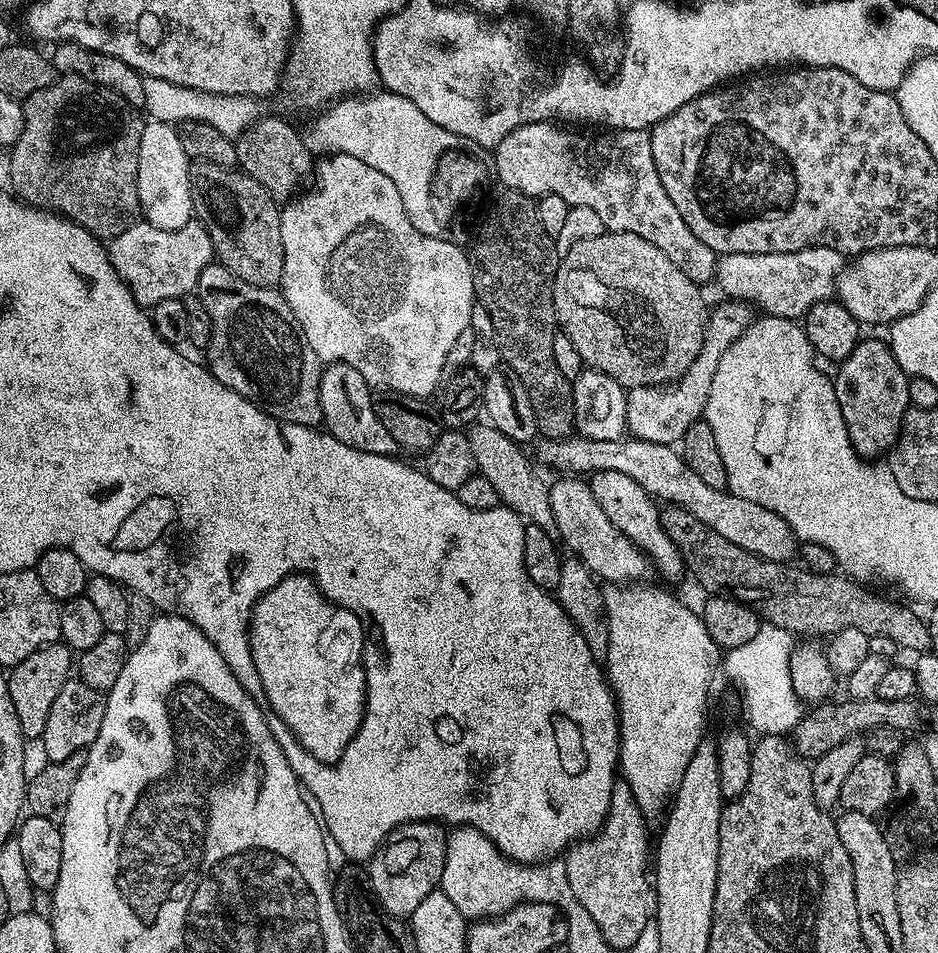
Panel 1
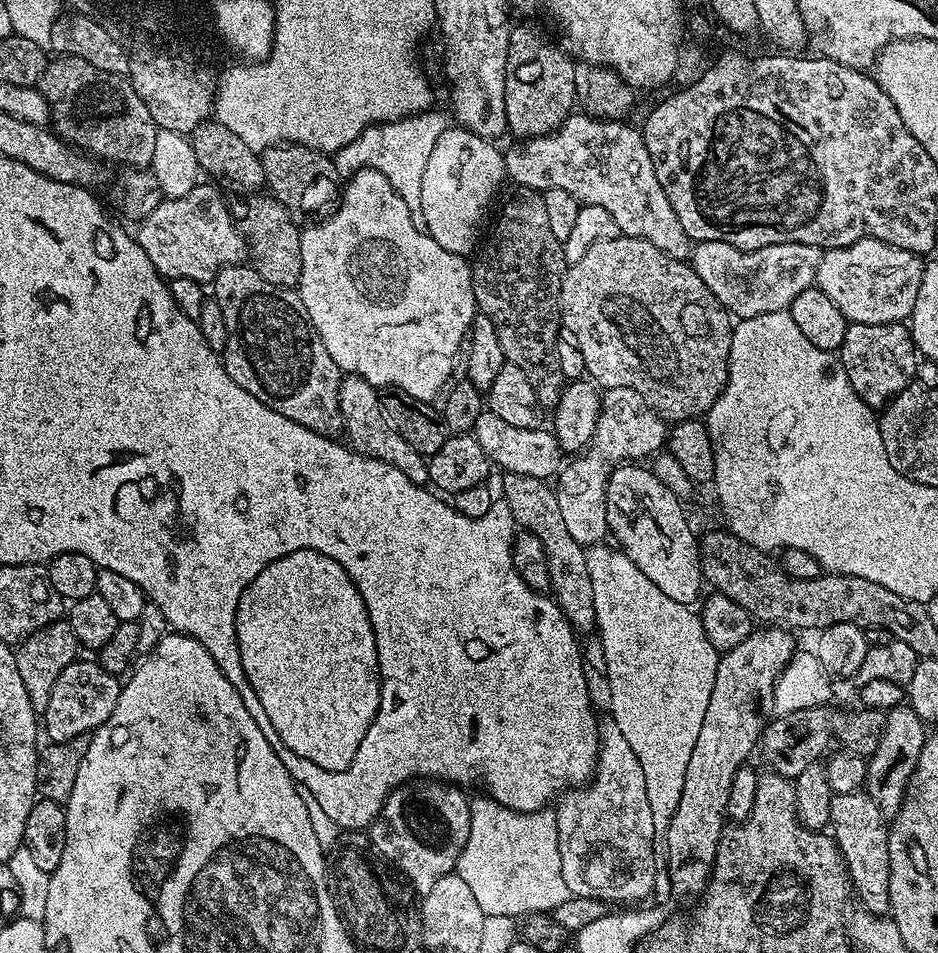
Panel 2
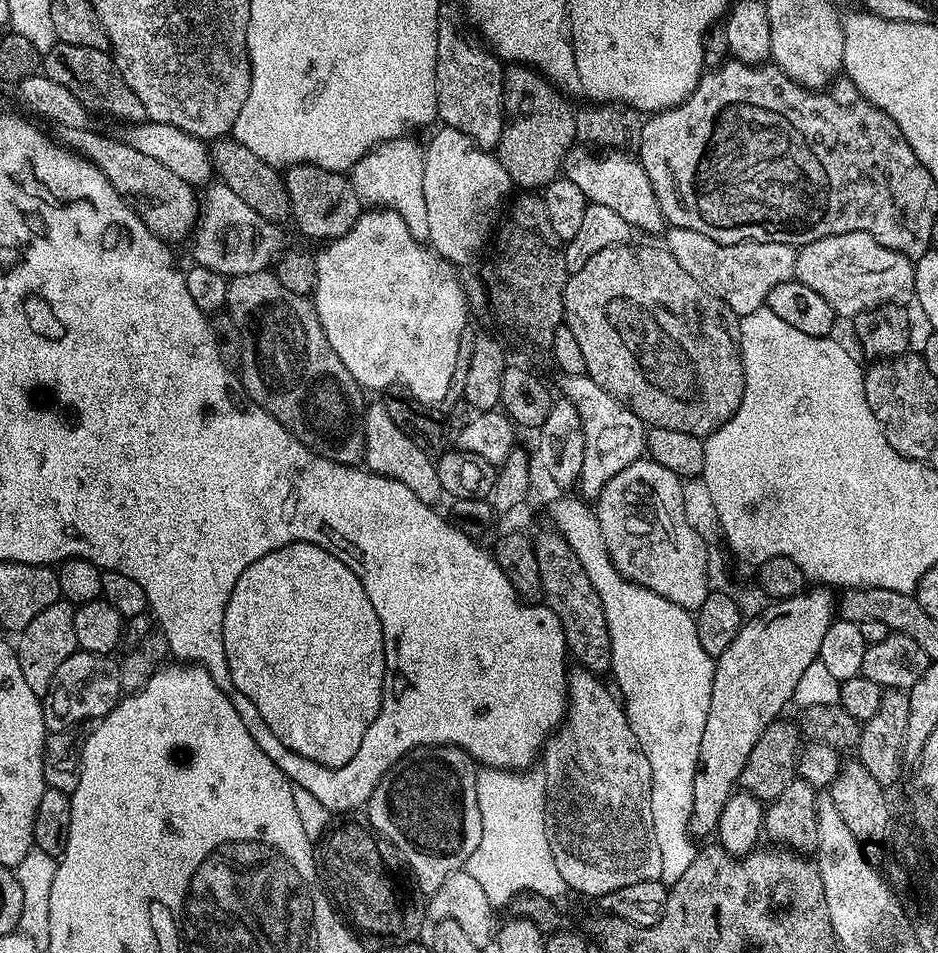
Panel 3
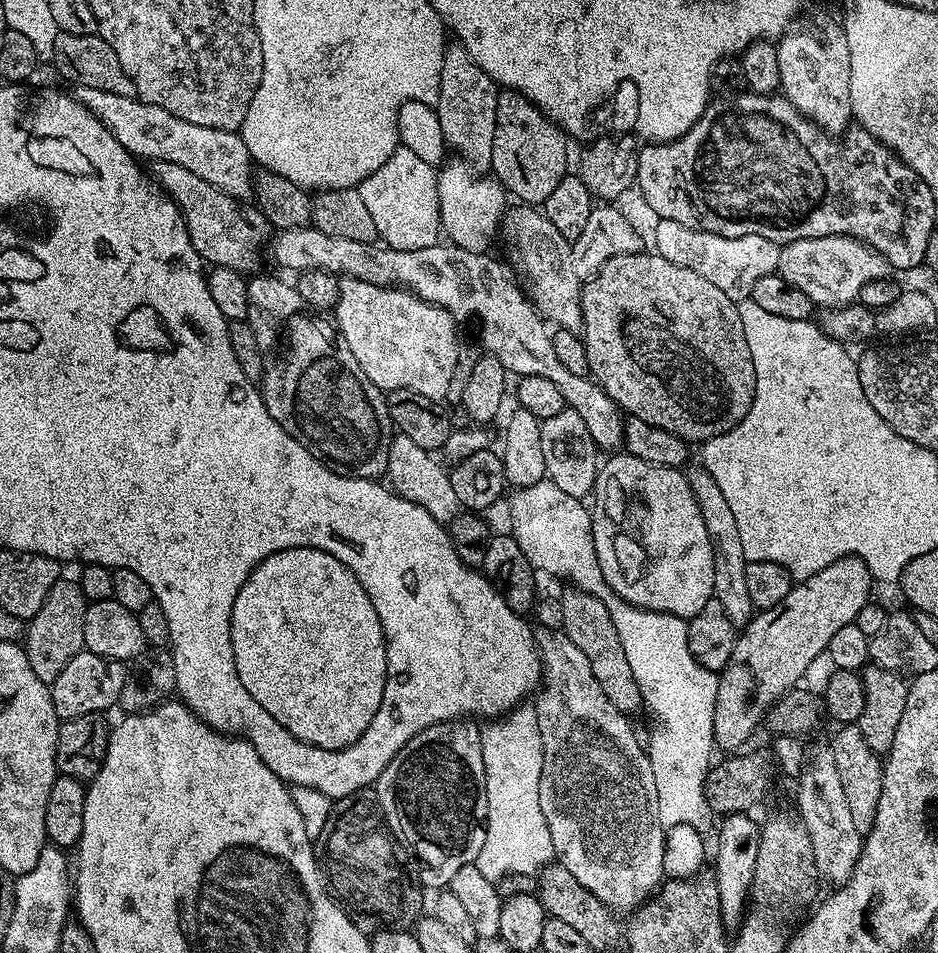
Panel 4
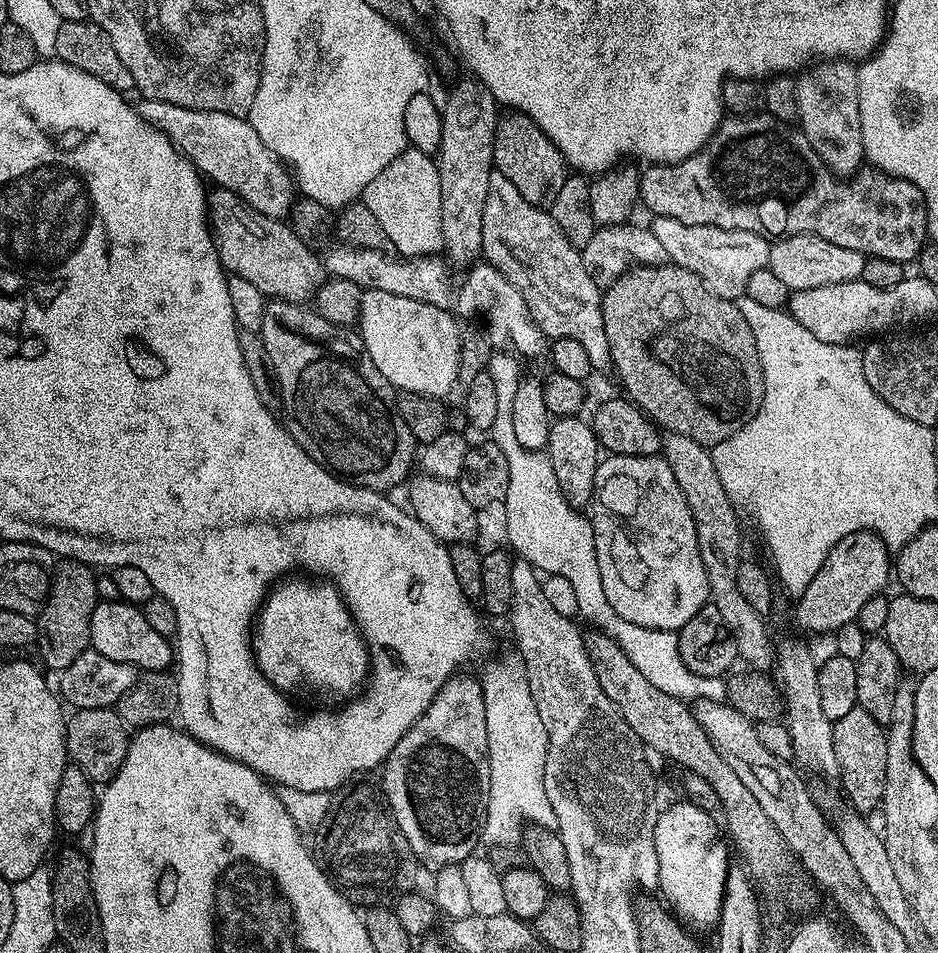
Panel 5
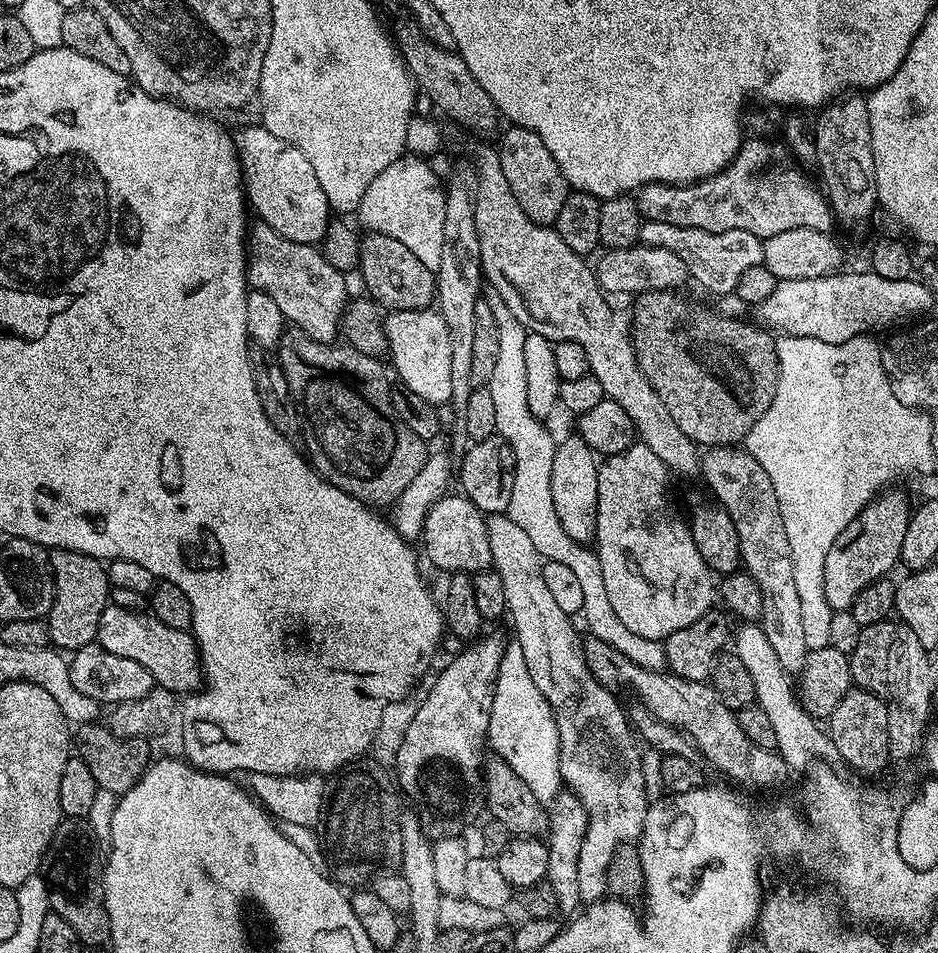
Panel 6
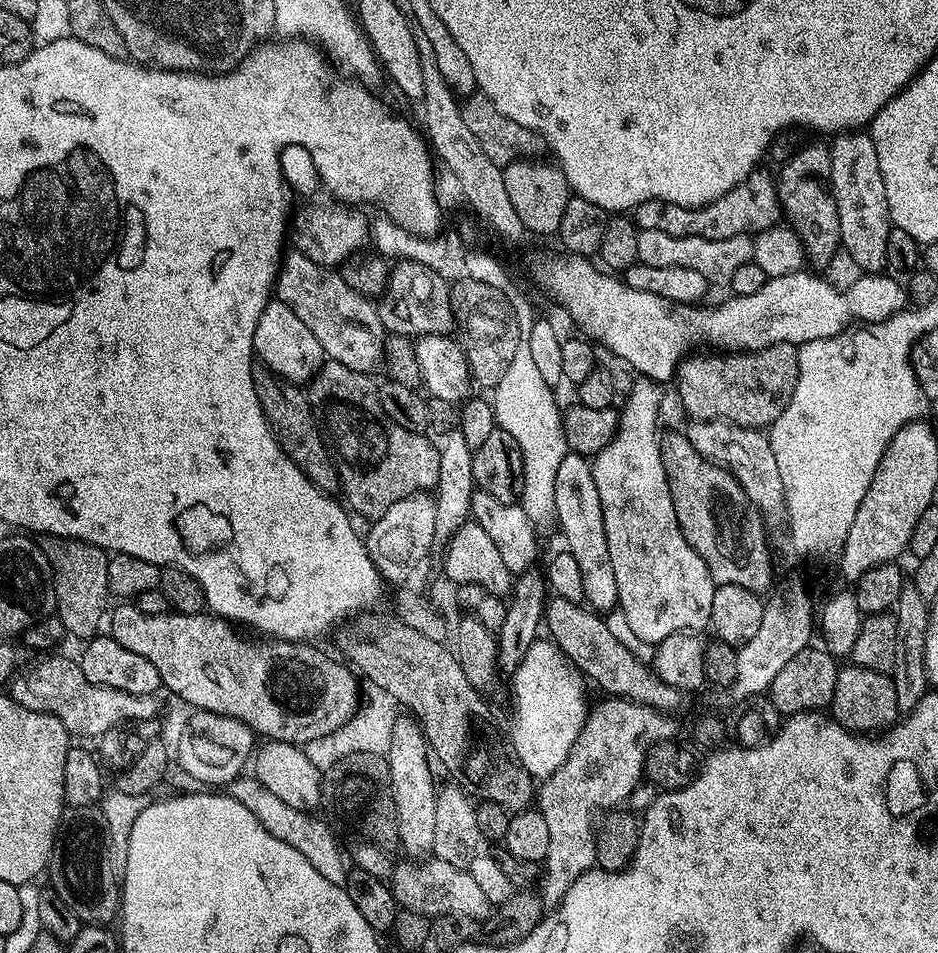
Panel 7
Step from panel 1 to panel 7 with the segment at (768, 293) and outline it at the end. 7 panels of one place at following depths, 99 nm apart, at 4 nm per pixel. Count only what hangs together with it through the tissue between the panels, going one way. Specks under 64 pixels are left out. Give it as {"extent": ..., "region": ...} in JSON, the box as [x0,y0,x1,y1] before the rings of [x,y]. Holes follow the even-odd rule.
{"extent":[638,230,752,285],"region":[[[662,230],[638,231],[638,261],[646,266],[686,266],[702,274],[713,285],[723,285],[738,270],[738,266],[752,263],[752,236],[735,236],[734,238],[674,238],[662,234]]]}

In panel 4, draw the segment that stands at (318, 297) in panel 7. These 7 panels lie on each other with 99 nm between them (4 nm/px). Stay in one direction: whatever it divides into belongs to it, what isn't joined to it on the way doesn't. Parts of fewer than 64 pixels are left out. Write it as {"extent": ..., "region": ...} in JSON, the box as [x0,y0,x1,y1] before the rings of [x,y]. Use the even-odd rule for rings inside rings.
{"extent":[159,162,260,274],"region":[[[164,162],[159,168],[160,180],[168,187],[167,195],[175,200],[180,209],[190,242],[201,261],[241,274],[255,273],[256,263],[260,260],[260,236],[248,221],[247,214],[236,205],[239,204],[237,197],[226,195],[218,190],[218,186],[210,186],[206,178],[198,178],[198,174],[190,174],[190,170],[177,164]]]}

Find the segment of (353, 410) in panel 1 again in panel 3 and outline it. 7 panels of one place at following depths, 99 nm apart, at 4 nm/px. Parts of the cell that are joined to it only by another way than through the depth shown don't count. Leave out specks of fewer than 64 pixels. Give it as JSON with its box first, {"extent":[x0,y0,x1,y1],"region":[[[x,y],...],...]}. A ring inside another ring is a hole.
{"extent":[363,402,446,508],"region":[[[382,402],[369,403],[364,410],[364,458],[363,467],[369,472],[377,472],[380,476],[389,476],[392,480],[402,482],[407,486],[426,506],[436,508],[440,499],[445,499],[446,493],[442,482],[438,482],[438,470],[436,460],[427,452],[423,452],[386,414],[386,406]]]}

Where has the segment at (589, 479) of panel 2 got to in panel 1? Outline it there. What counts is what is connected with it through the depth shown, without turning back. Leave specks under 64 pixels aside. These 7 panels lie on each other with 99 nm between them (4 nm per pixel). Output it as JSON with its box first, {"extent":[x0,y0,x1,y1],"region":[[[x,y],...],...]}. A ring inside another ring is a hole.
{"extent":[550,298,754,582],"region":[[[731,298],[725,299],[723,302],[725,304],[720,304],[717,308],[715,305],[711,309],[708,329],[704,332],[704,349],[701,350],[699,357],[683,380],[675,381],[671,390],[665,390],[660,386],[627,389],[626,428],[635,439],[675,445],[677,442],[683,441],[686,430],[692,423],[703,417],[712,375],[722,354],[746,331],[754,319],[753,305]],[[568,474],[565,480],[560,480],[557,484],[551,485],[550,505],[553,507],[554,518],[556,519],[555,531],[560,532],[560,536],[564,539],[564,544],[569,548],[568,552],[581,560],[588,567],[589,571],[600,577],[606,582],[640,582],[645,579],[648,568],[650,572],[650,561],[632,540],[626,538],[616,529],[614,522],[610,522],[610,518],[606,518],[606,510],[602,510],[602,506],[594,498],[591,483],[575,480],[575,475]]]}

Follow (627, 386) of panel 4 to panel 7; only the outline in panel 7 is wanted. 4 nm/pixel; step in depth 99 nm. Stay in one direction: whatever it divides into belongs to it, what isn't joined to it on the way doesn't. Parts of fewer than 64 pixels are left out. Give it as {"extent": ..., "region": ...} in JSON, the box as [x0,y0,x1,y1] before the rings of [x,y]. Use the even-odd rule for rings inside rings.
{"extent":[674,344,798,430],"region":[[[775,344],[757,352],[712,350],[707,354],[685,356],[674,377],[680,404],[692,418],[764,430],[786,410],[798,378],[797,345]]]}

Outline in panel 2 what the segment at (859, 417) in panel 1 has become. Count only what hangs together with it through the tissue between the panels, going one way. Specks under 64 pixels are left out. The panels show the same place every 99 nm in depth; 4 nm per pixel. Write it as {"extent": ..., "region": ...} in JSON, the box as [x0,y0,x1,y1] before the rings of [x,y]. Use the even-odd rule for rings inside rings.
{"extent":[838,323,918,410],"region":[[[849,323],[846,338],[838,350],[838,359],[850,378],[850,386],[873,410],[883,409],[894,397],[916,380],[918,353],[907,323],[854,324]]]}

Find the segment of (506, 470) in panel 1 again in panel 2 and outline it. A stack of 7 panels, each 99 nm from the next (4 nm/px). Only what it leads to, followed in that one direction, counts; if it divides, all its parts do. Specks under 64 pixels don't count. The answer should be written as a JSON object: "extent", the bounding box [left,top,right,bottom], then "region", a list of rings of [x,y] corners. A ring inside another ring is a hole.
{"extent":[502,472,596,634],"region":[[[509,472],[502,478],[504,492],[502,498],[504,503],[510,506],[512,517],[521,529],[533,532],[542,542],[542,548],[546,550],[547,574],[550,575],[550,592],[553,599],[577,633],[583,634],[588,630],[590,632],[595,625],[596,611],[593,586],[586,565],[586,550],[582,544],[575,542],[571,537],[570,530],[563,521],[555,489],[545,481],[530,475]]]}

